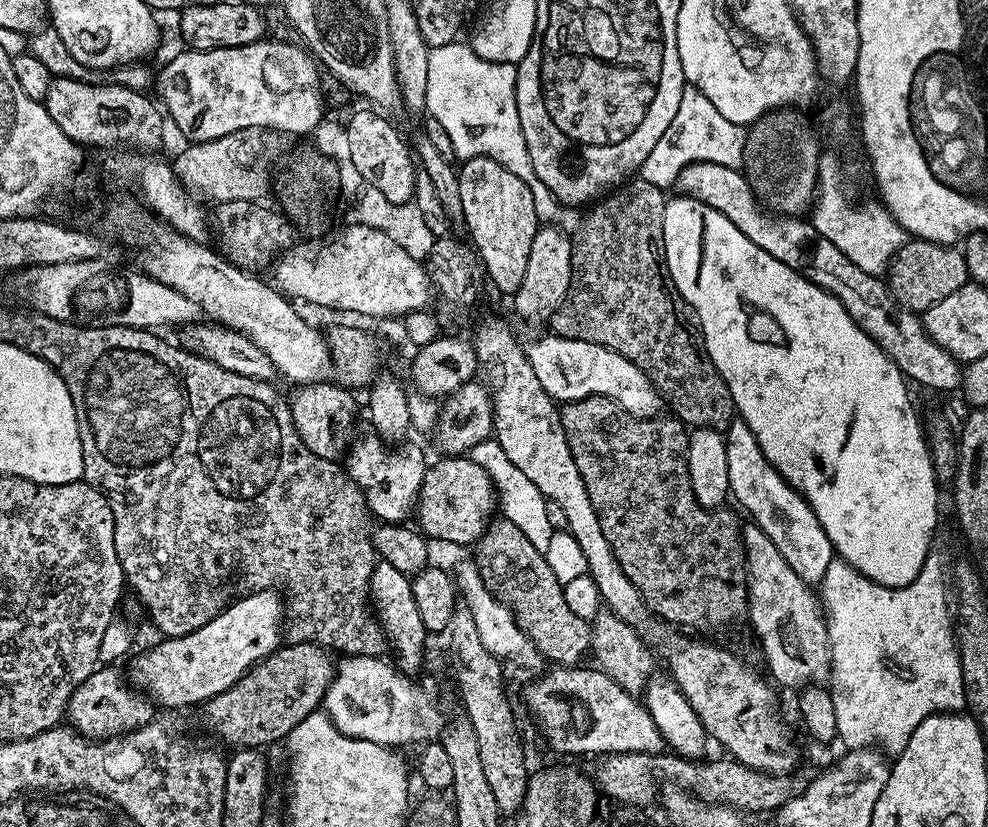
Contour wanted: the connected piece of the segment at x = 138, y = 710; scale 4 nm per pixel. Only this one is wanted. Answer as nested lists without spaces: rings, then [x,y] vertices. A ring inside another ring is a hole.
[[[100,666],[91,672],[72,692],[68,699],[66,720],[82,736],[87,736],[97,742],[105,738],[116,738],[121,734],[135,732],[145,724],[153,723],[154,705],[139,691],[131,692],[124,685],[124,680],[112,669],[112,666]],[[108,667],[108,668],[104,668]],[[140,696],[141,697],[140,697]]]

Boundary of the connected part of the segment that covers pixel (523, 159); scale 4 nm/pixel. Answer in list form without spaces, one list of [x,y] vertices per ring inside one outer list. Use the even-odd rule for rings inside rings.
[[[453,42],[446,46],[438,46],[429,51],[429,69],[427,71],[426,96],[424,108],[427,115],[450,134],[450,146],[453,157],[463,162],[473,160],[475,156],[488,156],[494,162],[506,166],[510,174],[516,174],[531,192],[539,193],[542,185],[534,174],[534,166],[530,162],[530,154],[526,150],[526,142],[522,138],[522,130],[518,122],[516,109],[516,65],[490,62],[479,56],[467,43]]]

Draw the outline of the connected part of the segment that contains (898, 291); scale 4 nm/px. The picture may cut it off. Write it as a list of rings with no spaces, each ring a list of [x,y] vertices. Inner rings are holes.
[[[909,238],[900,248],[886,273],[888,290],[896,303],[917,314],[923,314],[930,306],[934,306],[934,302],[946,298],[946,294],[954,294],[954,290],[969,283],[969,280],[968,264],[964,261],[963,251],[959,247],[915,238]]]

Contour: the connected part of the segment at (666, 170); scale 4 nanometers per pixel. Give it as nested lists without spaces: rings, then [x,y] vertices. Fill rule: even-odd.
[[[706,94],[688,96],[688,100],[696,100],[700,108],[696,108],[696,104],[688,104],[688,108],[684,108],[684,116],[688,116],[688,120],[684,120],[684,124],[680,124],[680,120],[672,120],[670,126],[666,126],[666,134],[658,138],[658,146],[654,146],[650,154],[646,154],[646,162],[638,173],[639,179],[667,189],[687,164],[718,162],[719,165],[728,165],[731,168],[740,168],[743,165],[746,151],[743,131],[734,122],[728,123],[728,132],[732,132],[732,136],[728,136],[728,148],[720,148],[720,156],[716,156],[712,148],[716,148],[716,140],[720,140],[720,136],[708,136],[708,120],[712,120],[717,112],[712,112],[712,103],[710,98],[706,98]],[[700,128],[704,128],[704,136],[700,136]]]

